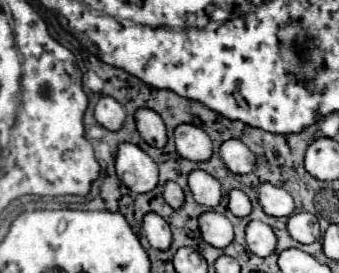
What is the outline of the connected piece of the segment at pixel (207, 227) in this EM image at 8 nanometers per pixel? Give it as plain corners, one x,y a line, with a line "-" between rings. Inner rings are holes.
212,210
200,216
200,232
202,232
204,242
220,250
224,250
234,240
234,230
232,230
230,220

